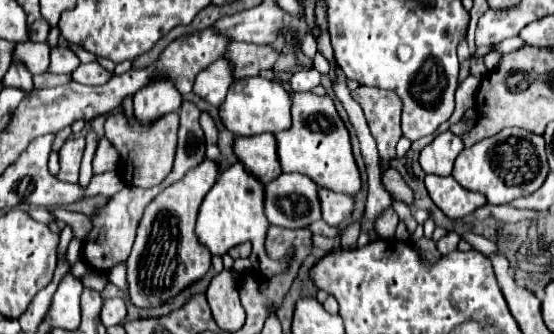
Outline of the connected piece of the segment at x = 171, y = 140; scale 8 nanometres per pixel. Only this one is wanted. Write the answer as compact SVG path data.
M171 112L165 118L159 118L149 128L143 128L139 122L133 126L127 124L125 114L109 114L105 122L105 136L113 142L113 146L119 150L121 160L117 172L123 176L123 180L131 186L139 188L151 188L159 184L173 166L173 156L177 148L177 128L179 128L179 114Z

